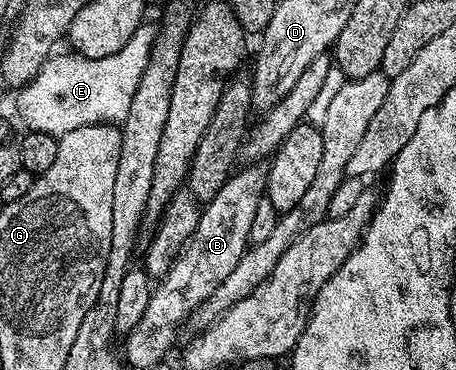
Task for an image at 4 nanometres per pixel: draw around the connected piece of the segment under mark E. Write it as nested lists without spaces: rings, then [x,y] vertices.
[[[150,24],[136,28],[132,40],[112,56],[85,58],[82,54],[65,52],[47,58],[37,76],[17,91],[18,114],[25,129],[48,132],[59,139],[68,132],[76,132],[76,128],[97,122],[120,124],[128,116],[128,104],[136,96],[140,76],[144,76],[155,33],[155,27]]]

